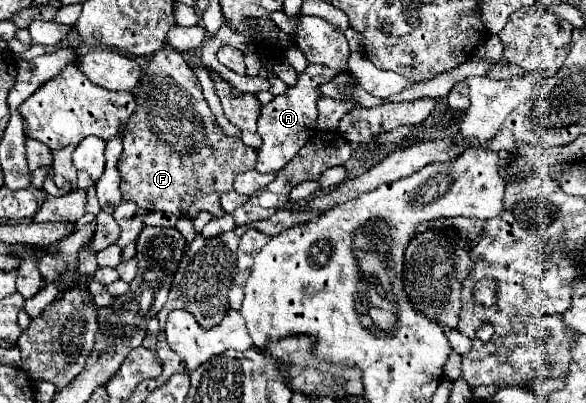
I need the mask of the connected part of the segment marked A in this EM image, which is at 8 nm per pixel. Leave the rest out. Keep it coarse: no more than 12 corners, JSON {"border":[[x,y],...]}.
{"border":[[308,64],[262,106],[256,172],[278,172],[316,130],[318,86],[338,72]]}

